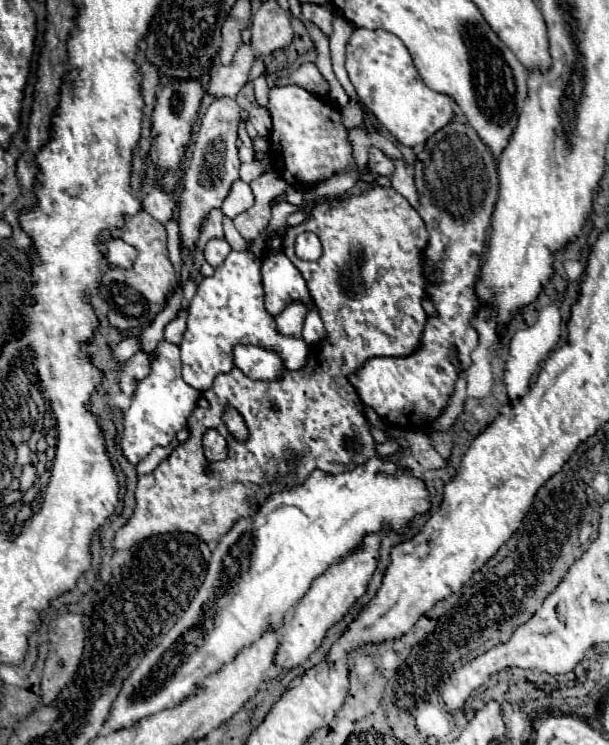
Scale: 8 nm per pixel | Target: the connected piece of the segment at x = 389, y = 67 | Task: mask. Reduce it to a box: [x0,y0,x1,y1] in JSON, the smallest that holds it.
[345,29,455,147]

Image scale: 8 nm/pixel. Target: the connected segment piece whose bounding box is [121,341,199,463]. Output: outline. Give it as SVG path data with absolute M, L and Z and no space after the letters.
M161 341L155 349L157 359L151 363L151 373L137 383L137 391L133 395L131 407L123 413L123 437L121 437L121 449L123 455L131 463L139 463L145 459L153 447L169 445L181 429L187 425L187 417L191 415L193 407L199 403L199 391L189 387L181 379L181 359L179 359L179 347Z

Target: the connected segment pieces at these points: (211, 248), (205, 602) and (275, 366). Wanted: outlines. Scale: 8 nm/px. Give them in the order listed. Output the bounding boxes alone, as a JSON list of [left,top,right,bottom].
[[205,239,231,267],[107,457,429,729],[233,345,283,379]]

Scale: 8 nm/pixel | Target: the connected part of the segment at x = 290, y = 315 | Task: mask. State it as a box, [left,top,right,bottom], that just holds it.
[277,301,307,337]

